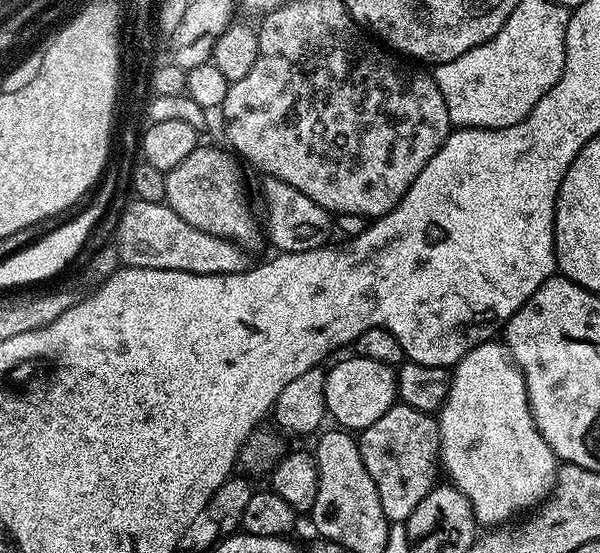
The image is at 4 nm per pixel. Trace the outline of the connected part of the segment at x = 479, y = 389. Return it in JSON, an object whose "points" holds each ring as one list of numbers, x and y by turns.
{"points":[[495,339,474,346,451,369,447,386,448,393,438,409,438,464,452,487,466,494,477,521,488,524,484,526,504,526,547,500,556,482,558,461,534,422,524,375,512,362,507,347]]}

